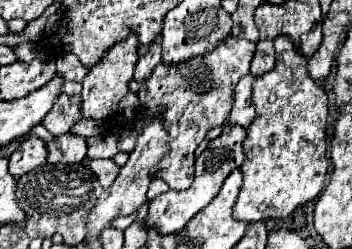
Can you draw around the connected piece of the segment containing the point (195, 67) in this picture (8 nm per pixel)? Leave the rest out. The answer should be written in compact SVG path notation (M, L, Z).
M227 36L223 42L219 42L219 46L215 50L211 50L199 62L189 62L189 66L187 64L159 64L159 66L155 66L151 72L151 78L145 80L137 92L139 102L141 102L141 110L129 120L123 118L123 114L109 116L109 120L105 122L105 130L119 136L119 152L131 154L135 150L135 142L137 142L137 134L139 134L137 124L141 124L143 116L147 116L147 108L163 108L163 120L167 120L167 134L171 136L171 140L167 140L167 146L169 146L167 156L163 156L163 160L159 162L159 168L155 168L155 178L165 180L169 184L169 188L187 190L195 178L195 148L205 140L209 130L223 126L227 122L227 114L231 110L231 94L233 94L239 78L249 74L253 54L255 54L253 42Z

